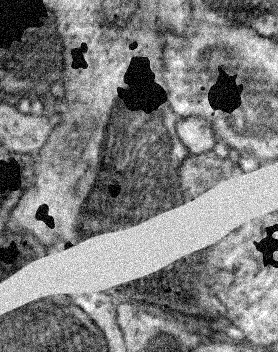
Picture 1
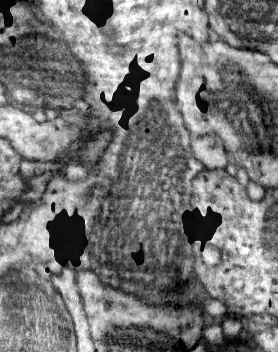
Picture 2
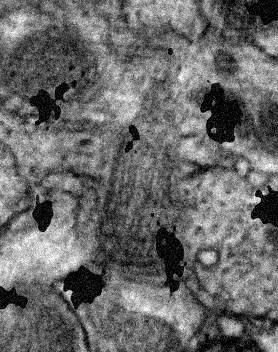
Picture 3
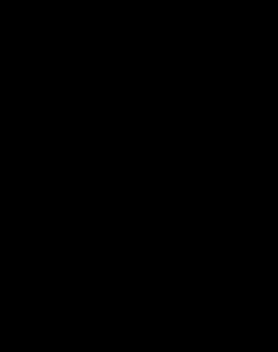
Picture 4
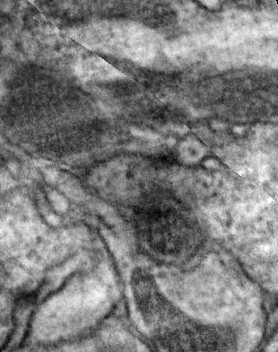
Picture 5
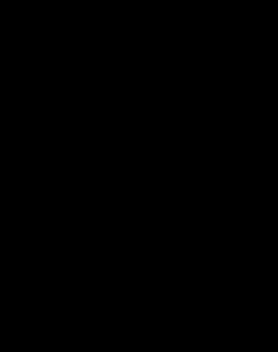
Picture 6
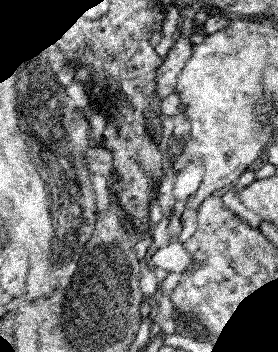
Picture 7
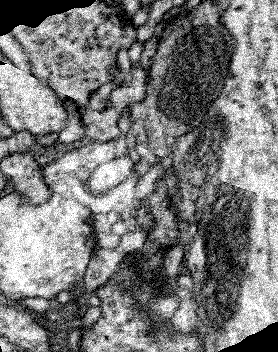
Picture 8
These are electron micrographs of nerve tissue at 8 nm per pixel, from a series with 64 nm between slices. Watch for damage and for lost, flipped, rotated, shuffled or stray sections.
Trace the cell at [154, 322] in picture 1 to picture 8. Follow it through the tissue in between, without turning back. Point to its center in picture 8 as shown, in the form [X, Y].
[42, 251]

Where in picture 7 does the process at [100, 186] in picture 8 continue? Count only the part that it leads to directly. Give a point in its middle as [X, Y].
[188, 180]

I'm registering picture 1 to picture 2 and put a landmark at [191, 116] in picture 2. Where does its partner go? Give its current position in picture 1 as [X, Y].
[173, 96]

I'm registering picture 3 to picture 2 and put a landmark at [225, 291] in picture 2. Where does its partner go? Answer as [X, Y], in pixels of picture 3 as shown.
[224, 290]

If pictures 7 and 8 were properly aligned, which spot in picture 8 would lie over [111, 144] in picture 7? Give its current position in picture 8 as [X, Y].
[175, 229]

